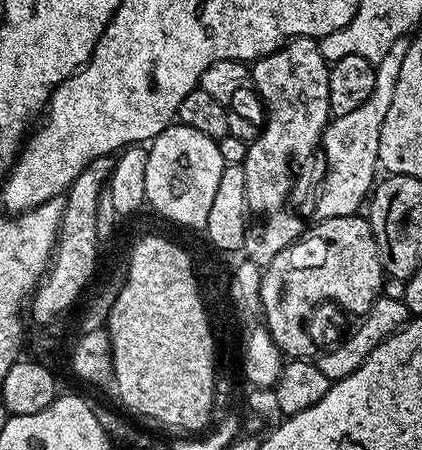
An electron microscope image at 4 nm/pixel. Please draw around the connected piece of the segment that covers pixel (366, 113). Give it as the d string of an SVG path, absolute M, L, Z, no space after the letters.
M401 55L385 56L377 65L378 73L372 98L368 98L368 102L364 102L360 110L352 110L352 114L333 117L322 132L320 148L321 151L326 151L326 181L322 184L318 205L314 208L319 221L355 215L361 209L358 207L367 203L366 195L372 192L379 175L377 172L380 172L380 134L384 118L388 118L388 106L392 106L392 94L396 94L401 65Z

